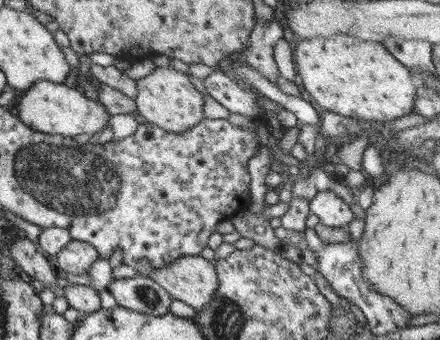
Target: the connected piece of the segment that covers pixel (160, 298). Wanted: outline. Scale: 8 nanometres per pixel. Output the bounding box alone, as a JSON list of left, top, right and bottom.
[108,276,171,316]

